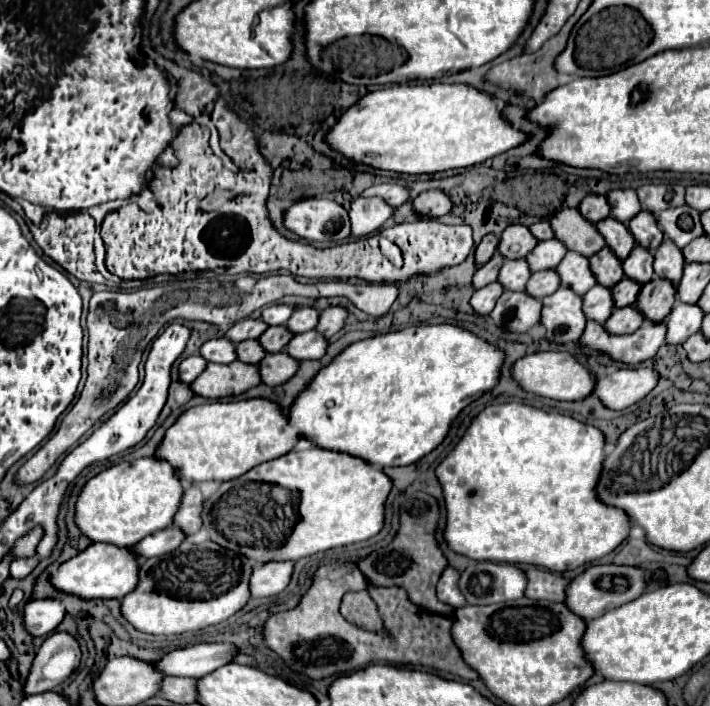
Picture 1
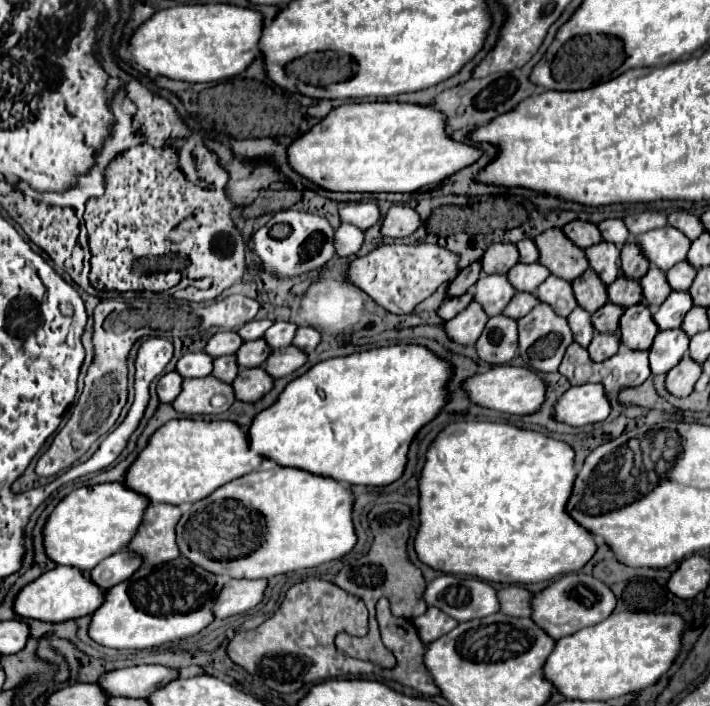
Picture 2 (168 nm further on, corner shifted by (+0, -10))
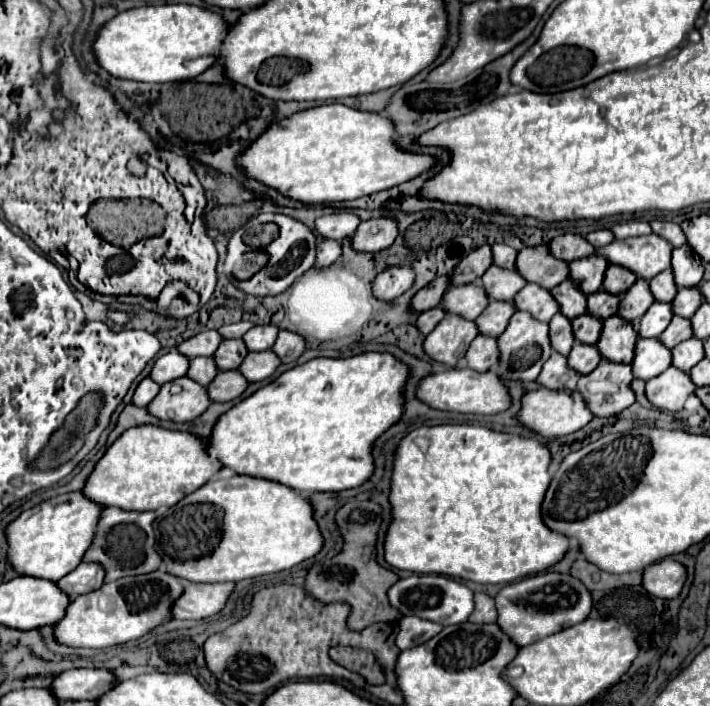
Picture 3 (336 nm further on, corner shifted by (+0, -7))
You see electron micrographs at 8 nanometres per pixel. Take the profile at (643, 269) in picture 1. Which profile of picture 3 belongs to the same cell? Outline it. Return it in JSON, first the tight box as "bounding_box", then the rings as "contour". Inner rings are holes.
{"bounding_box":[587,291,619,319],"contour":[[[597,291],[587,297],[587,313],[591,313],[597,319],[607,319],[617,313],[619,307],[619,297],[609,295],[607,291]]]}

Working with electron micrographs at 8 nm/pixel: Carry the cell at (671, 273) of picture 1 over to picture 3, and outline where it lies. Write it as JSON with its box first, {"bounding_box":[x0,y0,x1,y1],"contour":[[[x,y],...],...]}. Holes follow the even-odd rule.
{"bounding_box":[617,279,653,325],"contour":[[[639,279],[625,295],[621,295],[623,301],[619,305],[617,317],[623,317],[625,321],[637,325],[639,319],[645,315],[647,307],[653,303],[653,295],[649,291],[649,283]]]}

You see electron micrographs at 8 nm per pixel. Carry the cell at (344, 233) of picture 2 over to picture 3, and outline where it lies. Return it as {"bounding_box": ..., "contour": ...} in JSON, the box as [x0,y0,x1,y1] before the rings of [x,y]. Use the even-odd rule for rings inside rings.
{"bounding_box":[315,239,341,269],"contour":[[[331,239],[321,241],[321,243],[319,243],[319,253],[315,255],[315,257],[317,257],[317,259],[315,259],[315,267],[317,267],[317,269],[327,267],[327,265],[331,265],[339,255],[341,255],[341,247],[339,247],[337,241],[331,241]]]}

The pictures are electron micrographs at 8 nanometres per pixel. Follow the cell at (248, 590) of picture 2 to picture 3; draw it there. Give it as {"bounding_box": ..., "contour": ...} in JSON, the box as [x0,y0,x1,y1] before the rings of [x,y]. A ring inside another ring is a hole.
{"bounding_box":[175,583,233,619],"contour":[[[187,583],[183,597],[175,601],[175,619],[205,619],[227,603],[233,583]]]}

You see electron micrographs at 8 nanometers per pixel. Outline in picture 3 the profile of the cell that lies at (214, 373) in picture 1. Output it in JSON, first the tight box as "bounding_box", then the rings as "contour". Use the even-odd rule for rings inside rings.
{"bounding_box":[147,377,211,423],"contour":[[[179,377],[179,381],[169,381],[161,385],[155,399],[147,405],[147,411],[163,421],[185,423],[199,417],[211,399],[207,397],[207,389],[195,383],[189,377]]]}

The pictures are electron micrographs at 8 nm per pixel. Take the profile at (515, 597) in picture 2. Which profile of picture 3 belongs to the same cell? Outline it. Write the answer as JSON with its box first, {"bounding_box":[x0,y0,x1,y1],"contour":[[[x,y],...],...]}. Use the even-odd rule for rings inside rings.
{"bounding_box":[469,593,495,623],"contour":[[[475,593],[475,609],[469,617],[471,623],[491,623],[495,621],[495,601],[485,593]]]}

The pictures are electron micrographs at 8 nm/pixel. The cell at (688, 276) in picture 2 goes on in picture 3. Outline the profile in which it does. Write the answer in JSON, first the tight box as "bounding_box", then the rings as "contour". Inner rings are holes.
{"bounding_box":[649,269,677,303],"contour":[[[671,269],[655,275],[655,277],[649,281],[649,289],[651,289],[651,295],[655,297],[655,301],[671,303],[673,297],[677,295],[677,287],[675,287],[675,283],[673,283],[673,273],[671,273]]]}

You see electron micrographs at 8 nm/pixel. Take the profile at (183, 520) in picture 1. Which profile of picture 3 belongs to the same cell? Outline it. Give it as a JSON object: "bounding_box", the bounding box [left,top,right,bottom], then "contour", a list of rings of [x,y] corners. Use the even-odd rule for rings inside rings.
{"bounding_box":[83,507,161,581],"contour":[[[107,507],[99,515],[99,525],[95,529],[95,541],[91,541],[91,549],[83,555],[85,563],[97,563],[105,571],[105,581],[117,581],[119,577],[153,573],[161,565],[161,557],[155,551],[155,531],[153,531],[153,511],[123,511],[117,507]]]}

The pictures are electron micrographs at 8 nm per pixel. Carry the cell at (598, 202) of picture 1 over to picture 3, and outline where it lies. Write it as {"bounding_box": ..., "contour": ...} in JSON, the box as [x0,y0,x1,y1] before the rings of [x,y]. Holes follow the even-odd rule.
{"bounding_box":[549,235,595,261],"contour":[[[559,235],[549,243],[549,253],[561,261],[577,261],[579,257],[589,257],[595,249],[587,245],[581,235]]]}

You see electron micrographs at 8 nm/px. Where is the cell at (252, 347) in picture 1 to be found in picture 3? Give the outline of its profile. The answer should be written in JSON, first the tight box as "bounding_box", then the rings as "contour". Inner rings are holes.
{"bounding_box":[187,357,217,387],"contour":[[[197,357],[189,359],[187,375],[191,375],[193,381],[199,381],[203,387],[217,375],[217,367],[213,363],[213,357]]]}

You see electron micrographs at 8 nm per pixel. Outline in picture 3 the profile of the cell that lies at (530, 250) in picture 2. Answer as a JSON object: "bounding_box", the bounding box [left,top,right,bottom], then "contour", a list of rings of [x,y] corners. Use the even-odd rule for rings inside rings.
{"bounding_box":[491,245,517,269],"contour":[[[491,245],[493,249],[493,265],[503,267],[503,269],[513,269],[515,267],[515,257],[517,251],[509,245]]]}

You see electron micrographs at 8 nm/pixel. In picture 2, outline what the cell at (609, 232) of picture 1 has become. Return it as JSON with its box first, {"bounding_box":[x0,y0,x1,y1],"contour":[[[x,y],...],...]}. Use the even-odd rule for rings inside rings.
{"bounding_box":[585,240,621,284],"contour":[[[601,240],[599,244],[585,250],[589,266],[601,276],[605,284],[611,284],[619,276],[619,252],[621,248],[617,244],[607,244]]]}

